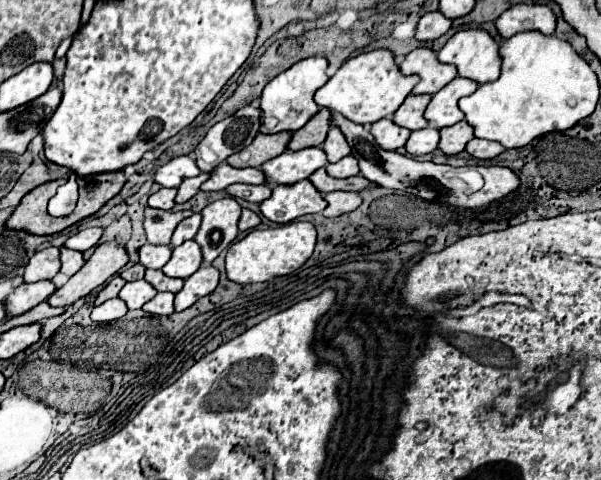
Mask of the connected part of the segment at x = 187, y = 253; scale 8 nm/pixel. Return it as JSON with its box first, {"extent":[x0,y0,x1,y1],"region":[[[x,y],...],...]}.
{"extent":[163,240,201,280],"region":[[[187,240],[173,250],[171,260],[163,266],[163,272],[169,278],[185,280],[193,272],[197,272],[199,266],[201,266],[201,248],[195,240]]]}

